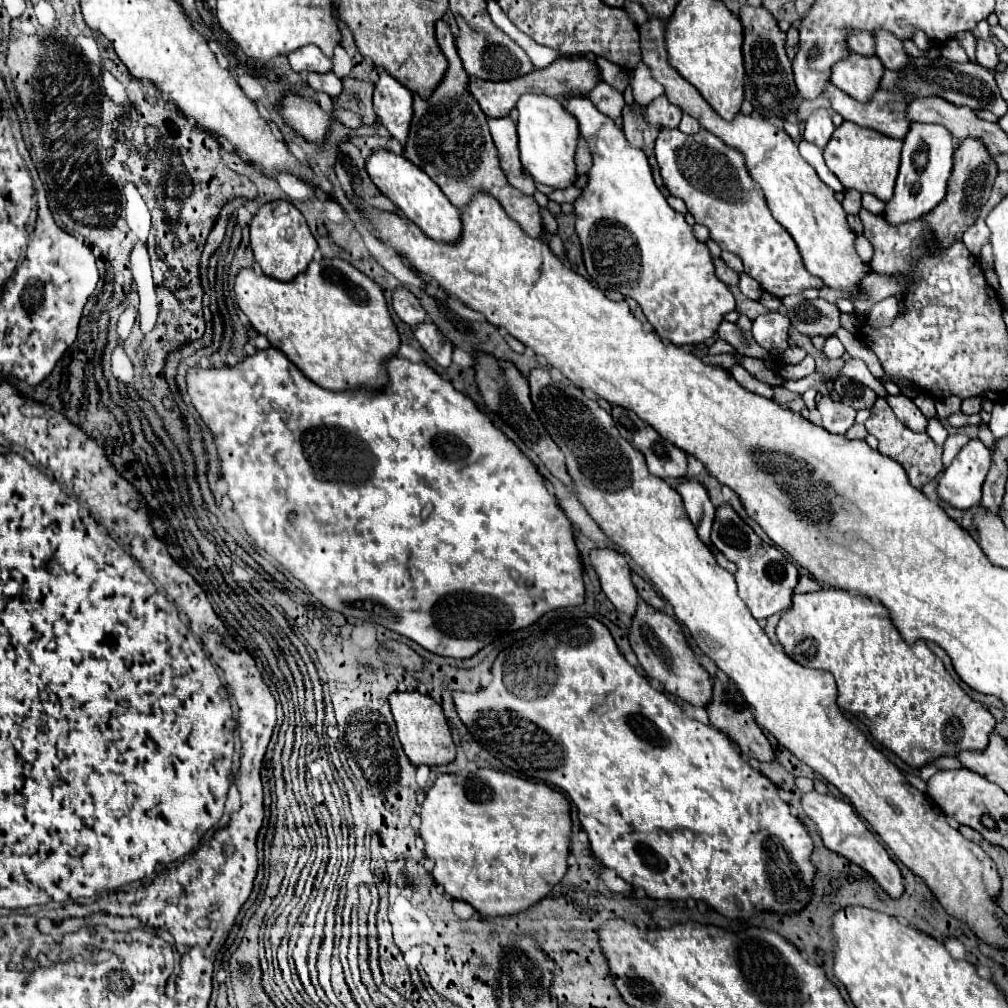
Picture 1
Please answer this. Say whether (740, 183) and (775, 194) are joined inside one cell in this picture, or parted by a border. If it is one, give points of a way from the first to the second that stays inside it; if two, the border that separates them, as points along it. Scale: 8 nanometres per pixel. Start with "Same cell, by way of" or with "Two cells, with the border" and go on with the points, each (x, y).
Two cells, with the border (727, 146), (743, 153), (748, 173), (760, 186), (768, 204), (768, 209), (771, 209), (772, 217), (788, 232)

